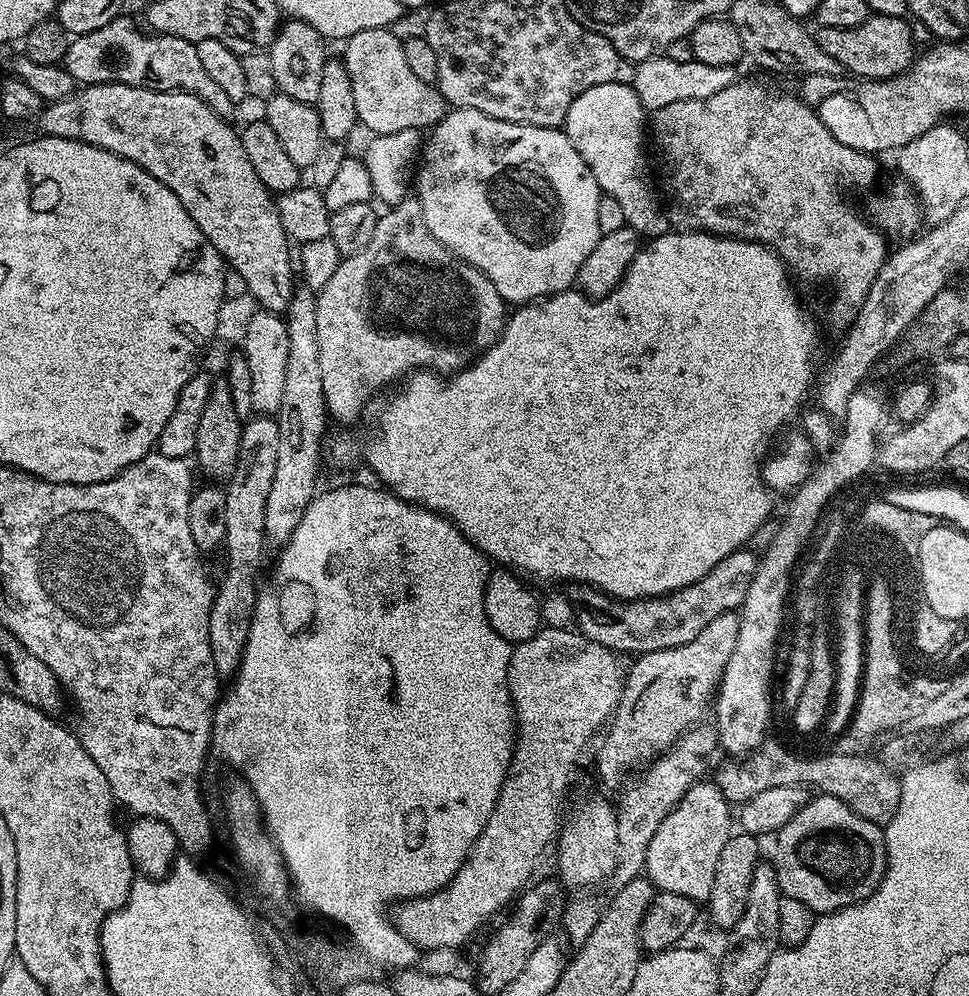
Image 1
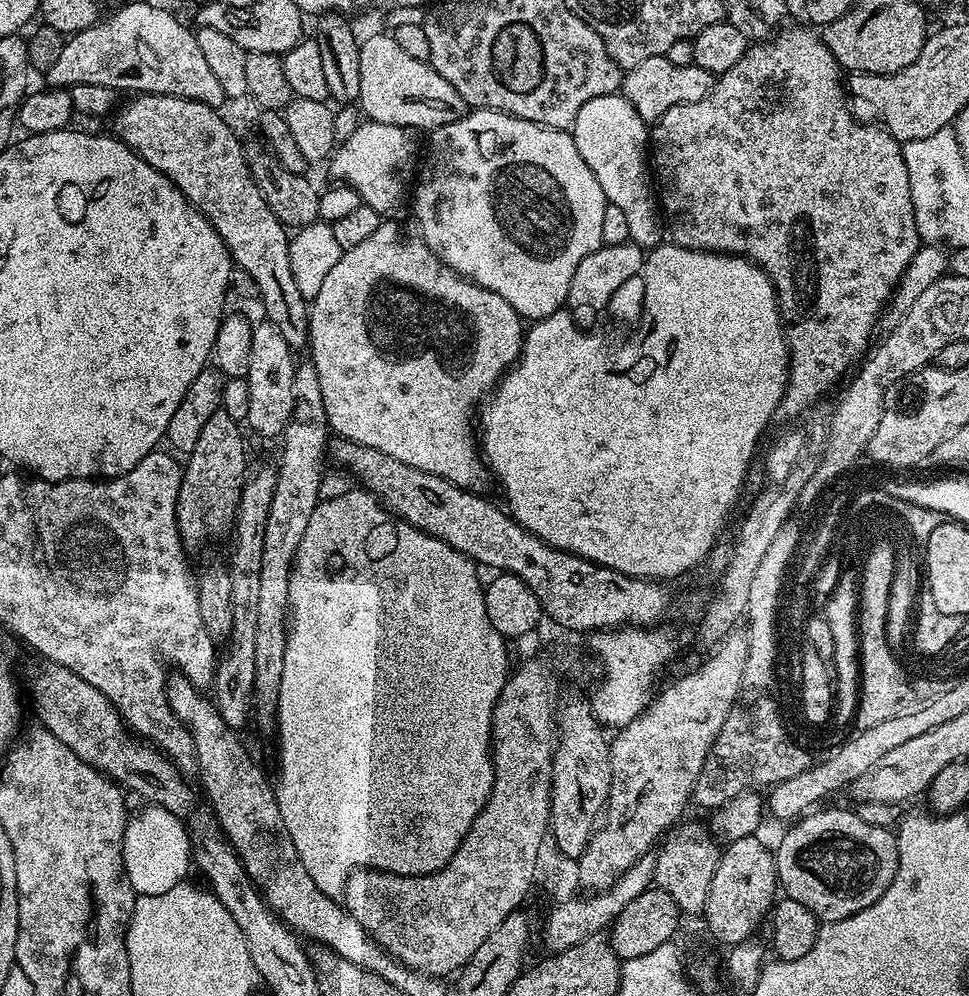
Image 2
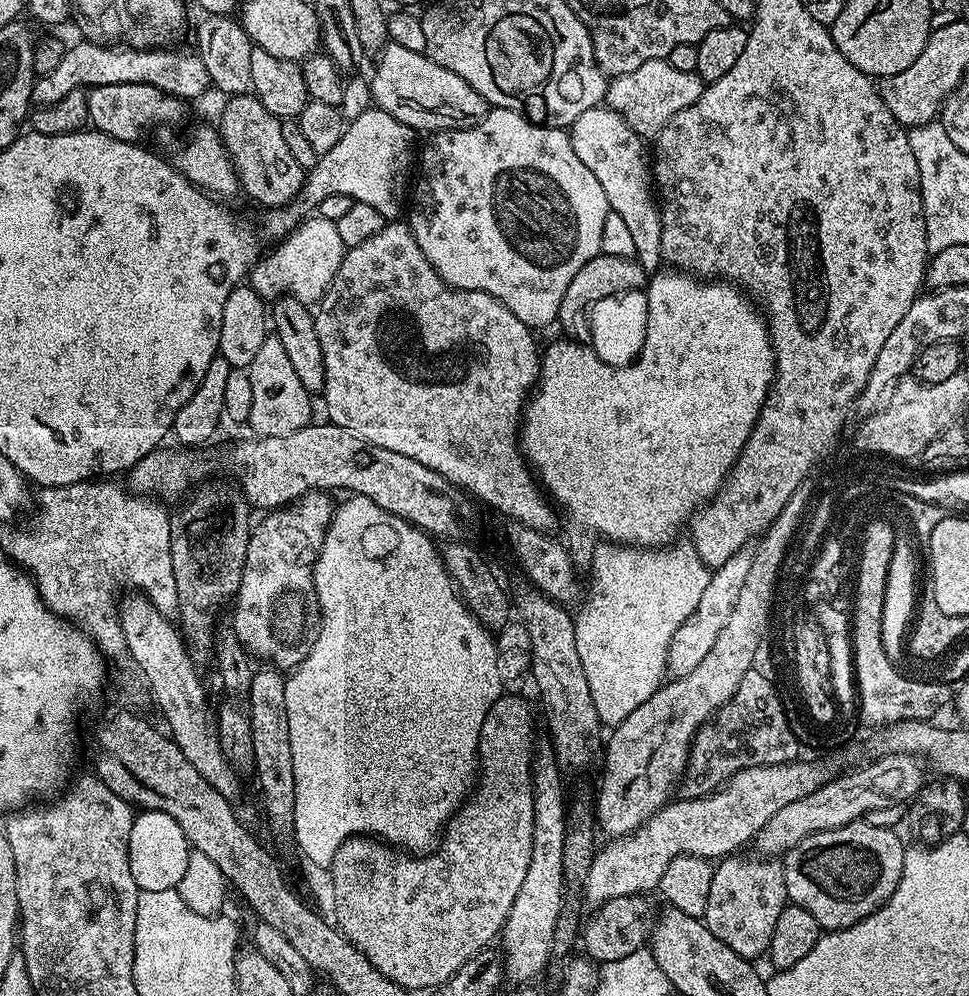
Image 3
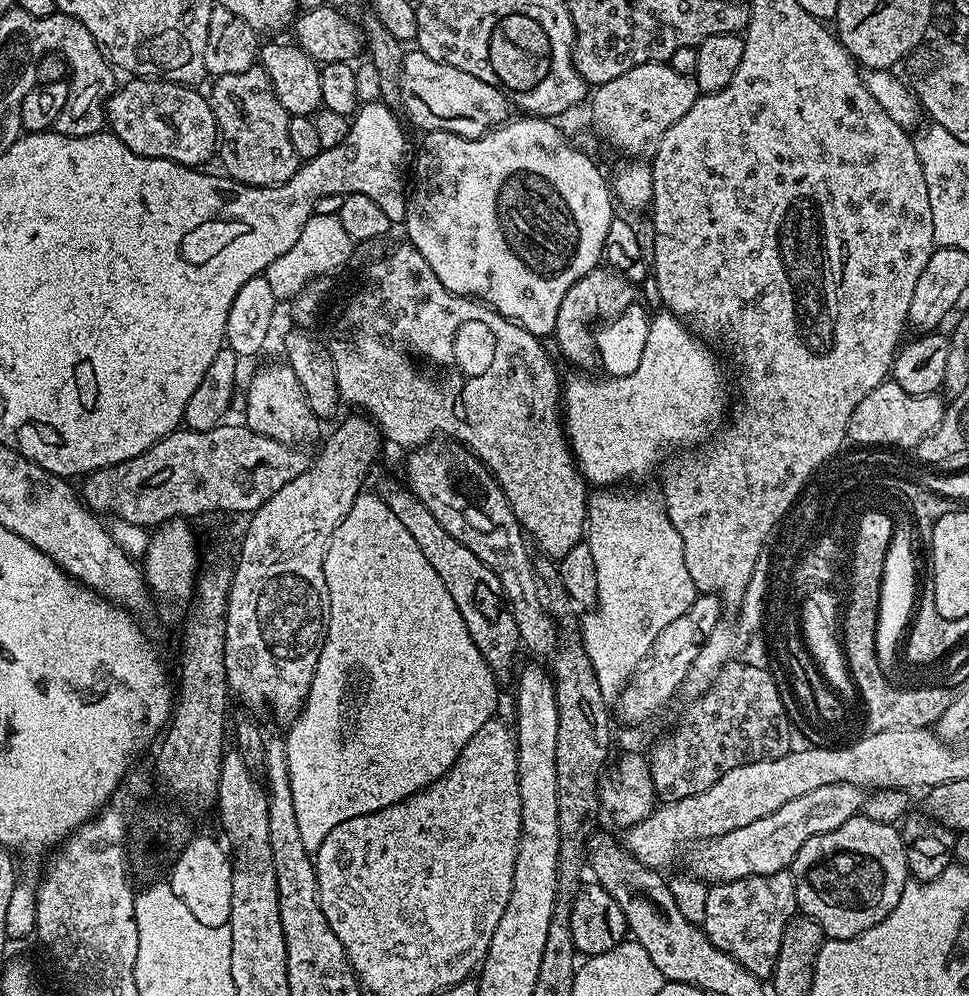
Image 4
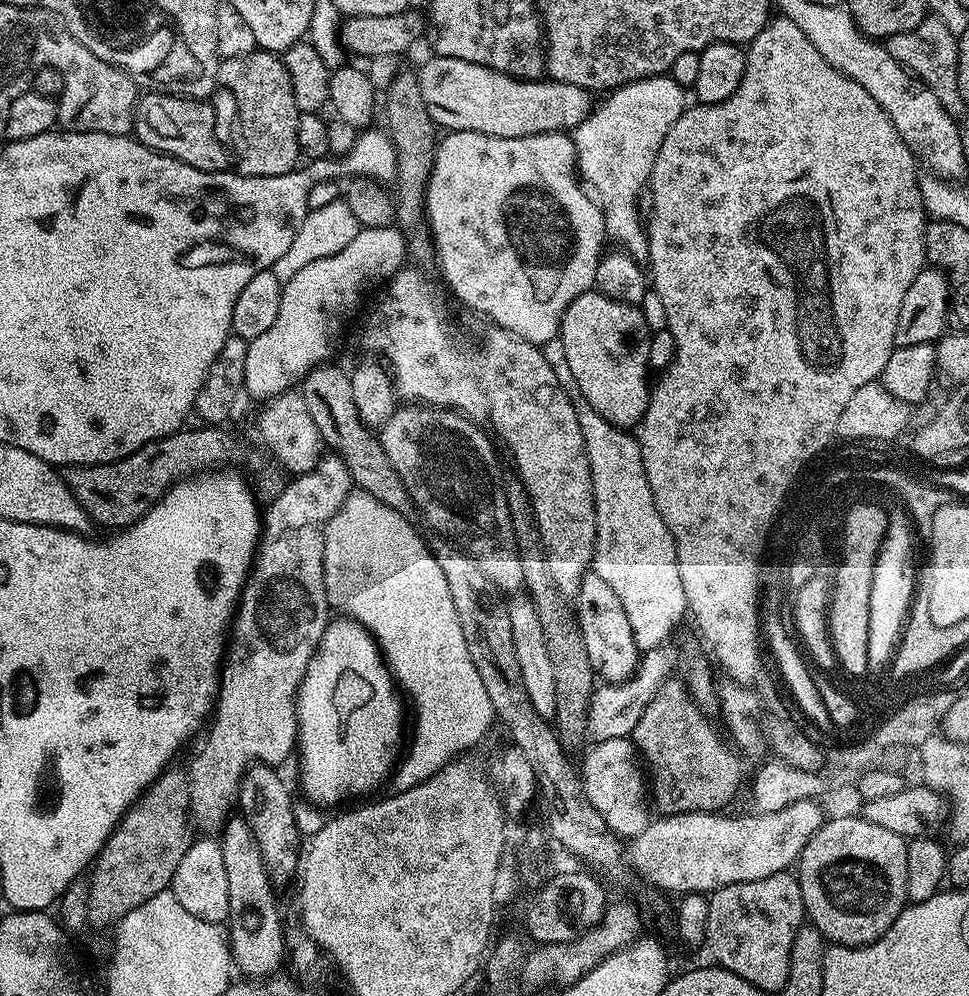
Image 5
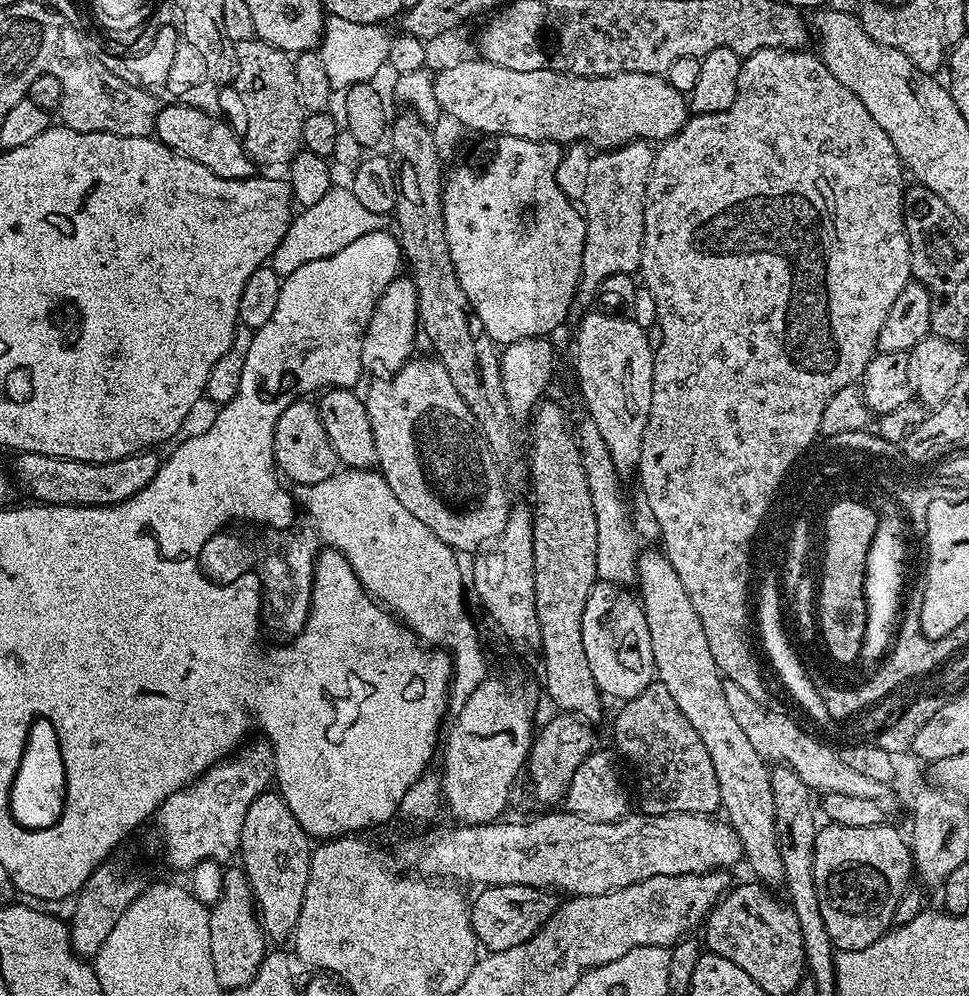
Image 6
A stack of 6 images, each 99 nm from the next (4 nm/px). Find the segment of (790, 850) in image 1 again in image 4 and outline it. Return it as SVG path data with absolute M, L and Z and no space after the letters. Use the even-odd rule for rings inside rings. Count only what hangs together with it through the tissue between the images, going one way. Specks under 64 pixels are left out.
M863 814L852 816L838 830L818 834L798 850L792 859L792 881L796 891L796 907L818 926L822 926L825 937L829 940L849 940L870 926L878 926L898 906L904 888L910 883L910 873L906 862L906 850L902 846L899 827L882 822L874 822Z

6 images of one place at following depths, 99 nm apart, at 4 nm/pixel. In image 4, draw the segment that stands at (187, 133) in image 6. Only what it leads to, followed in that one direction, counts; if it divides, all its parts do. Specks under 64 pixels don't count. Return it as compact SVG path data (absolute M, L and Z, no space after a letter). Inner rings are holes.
M132 78L129 84L121 83L108 100L106 124L109 129L134 154L142 154L150 158L162 158L170 162L185 164L187 168L200 168L211 156L218 152L218 129L216 115L209 97L204 96L195 87L187 84L175 84L159 78Z

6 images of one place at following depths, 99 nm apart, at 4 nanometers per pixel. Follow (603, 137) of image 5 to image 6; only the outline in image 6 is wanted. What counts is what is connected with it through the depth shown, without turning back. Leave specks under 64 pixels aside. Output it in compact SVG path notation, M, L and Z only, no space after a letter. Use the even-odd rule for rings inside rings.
M633 140L631 144L600 150L595 154L579 143L571 145L561 155L556 171L558 186L583 212L586 222L579 303L591 305L598 286L602 286L610 274L632 274L639 269L644 241L646 182L650 178L653 155L653 145L647 140Z

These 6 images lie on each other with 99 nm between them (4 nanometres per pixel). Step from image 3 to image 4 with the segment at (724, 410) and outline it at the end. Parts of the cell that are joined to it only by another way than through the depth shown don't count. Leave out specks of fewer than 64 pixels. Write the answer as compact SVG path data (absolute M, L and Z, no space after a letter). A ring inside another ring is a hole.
M660 310L657 316L655 314L650 319L642 362L634 373L626 374L625 377L604 378L596 388L596 396L588 396L588 380L584 377L587 375L572 374L576 376L569 380L567 377L562 388L564 431L585 478L604 476L608 483L605 485L614 486L619 478L648 476L656 467L657 471L662 464L660 451L663 448L688 450L711 441L721 427L726 412L723 412L724 376L720 373L720 364L715 354L707 347L711 348L673 312Z

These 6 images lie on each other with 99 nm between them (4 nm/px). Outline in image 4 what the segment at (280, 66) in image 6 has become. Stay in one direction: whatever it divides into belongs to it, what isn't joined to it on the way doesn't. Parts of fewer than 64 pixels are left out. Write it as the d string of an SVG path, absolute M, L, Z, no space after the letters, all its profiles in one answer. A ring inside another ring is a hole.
M263 68L242 70L242 74L215 77L210 91L210 103L216 115L216 127L222 137L219 159L224 159L223 171L233 180L250 186L278 186L284 184L302 163L290 142L289 114L278 102L274 86Z

